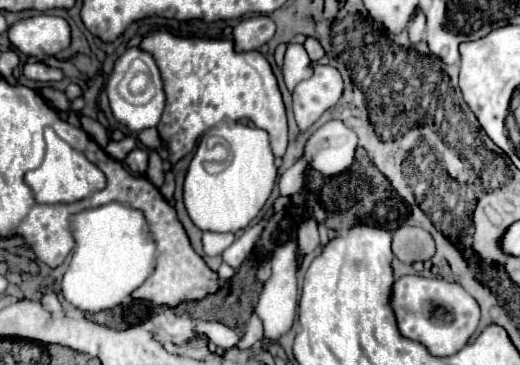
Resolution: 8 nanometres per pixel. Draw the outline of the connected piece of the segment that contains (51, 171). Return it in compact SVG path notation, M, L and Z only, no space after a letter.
M45 128L45 144L47 144L47 152L45 152L43 164L25 174L25 182L29 184L29 188L33 190L33 194L39 202L71 204L77 200L85 200L85 198L93 196L93 192L99 192L101 188L105 188L105 174L93 162L85 160L85 156L81 156L81 152L77 152L75 148L65 144L51 128Z

